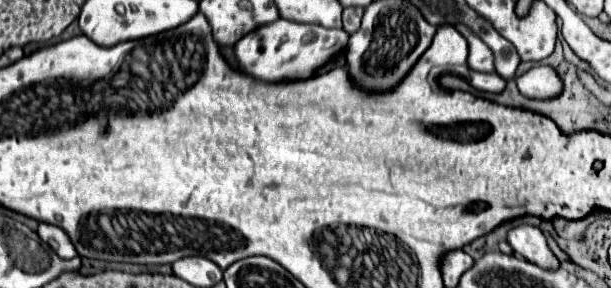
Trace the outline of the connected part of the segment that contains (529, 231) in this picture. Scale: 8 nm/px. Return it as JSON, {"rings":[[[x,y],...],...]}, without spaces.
{"rings":[[[529,224],[517,226],[509,232],[507,240],[509,240],[509,244],[513,246],[515,252],[519,252],[525,260],[529,260],[531,264],[537,264],[539,268],[557,270],[561,266],[557,256],[547,246],[543,232],[535,226],[529,226]]]}

